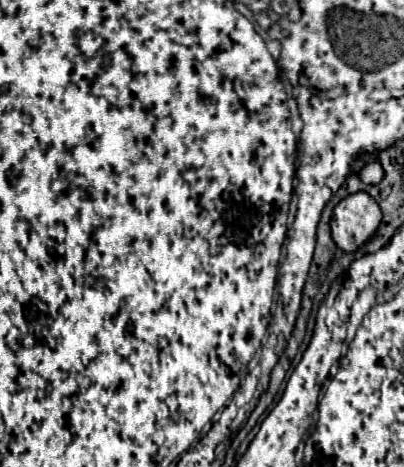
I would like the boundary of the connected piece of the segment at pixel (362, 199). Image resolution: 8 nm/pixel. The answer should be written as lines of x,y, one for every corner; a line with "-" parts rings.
366,191
352,193
334,207
330,221
332,239
342,251
352,253
376,233
380,221
382,211
378,203

